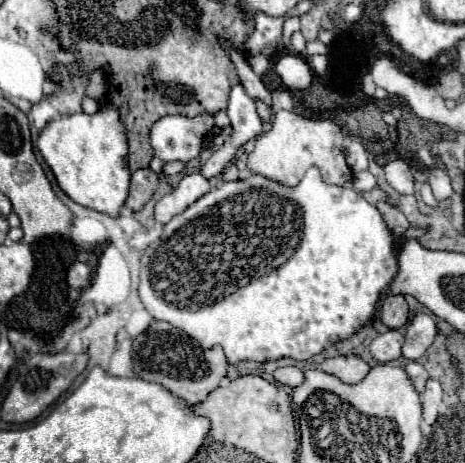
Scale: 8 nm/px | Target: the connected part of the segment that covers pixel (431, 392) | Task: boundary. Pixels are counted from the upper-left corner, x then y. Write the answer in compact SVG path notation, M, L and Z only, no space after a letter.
M429 379L425 385L425 393L421 395L423 401L423 417L425 421L433 423L437 419L437 407L441 405L441 385L435 379Z

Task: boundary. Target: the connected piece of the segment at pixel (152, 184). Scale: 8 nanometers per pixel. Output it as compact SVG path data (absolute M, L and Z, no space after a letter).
M139 169L131 173L131 185L129 185L129 197L125 201L125 207L131 211L139 211L155 193L157 187L157 173L151 169Z

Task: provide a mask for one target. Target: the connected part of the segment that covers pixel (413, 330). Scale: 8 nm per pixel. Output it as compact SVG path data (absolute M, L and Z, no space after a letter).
M419 313L415 319L409 323L407 333L405 333L405 343L403 343L403 357L409 361L417 361L423 357L427 347L433 343L437 335L435 323L429 315Z

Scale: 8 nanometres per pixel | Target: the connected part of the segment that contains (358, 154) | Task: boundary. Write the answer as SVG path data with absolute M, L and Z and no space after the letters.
M355 145L349 149L349 167L351 171L365 171L367 163L365 163L365 149Z

